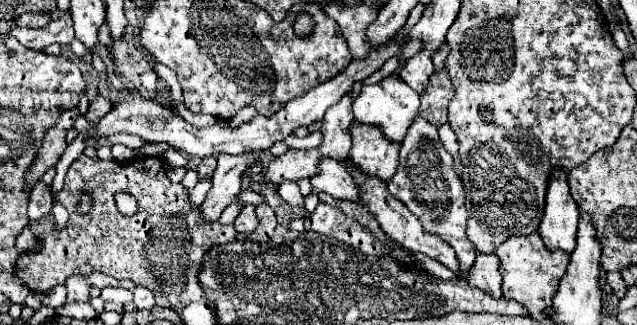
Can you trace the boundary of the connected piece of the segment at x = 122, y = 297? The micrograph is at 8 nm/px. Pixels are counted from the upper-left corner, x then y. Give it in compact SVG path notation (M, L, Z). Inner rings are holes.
M105 287L105 289L101 289L101 299L103 301L113 301L113 303L129 303L133 299L133 293L127 291L127 289Z

